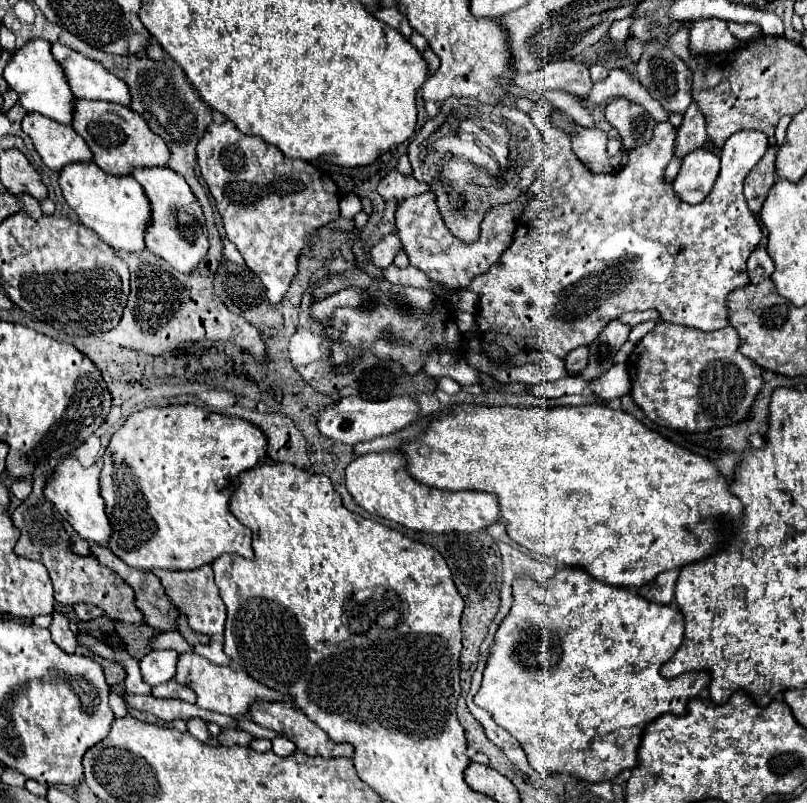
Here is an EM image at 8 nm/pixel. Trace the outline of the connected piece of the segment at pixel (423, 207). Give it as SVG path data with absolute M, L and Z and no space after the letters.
M524 190L516 202L512 200L508 204L496 204L496 206L488 208L488 212L484 214L484 220L480 224L478 240L470 242L470 244L464 240L458 240L450 232L450 228L446 226L444 218L438 212L436 196L432 192L404 200L396 210L396 228L398 228L398 236L404 244L404 252L408 254L412 266L418 266L422 272L426 272L432 282L444 284L452 290L462 290L470 284L470 280L474 276L484 274L490 266L498 264L500 254L512 244L517 228L516 220L518 223L522 210L528 206L530 200L532 200L532 194L528 190Z

